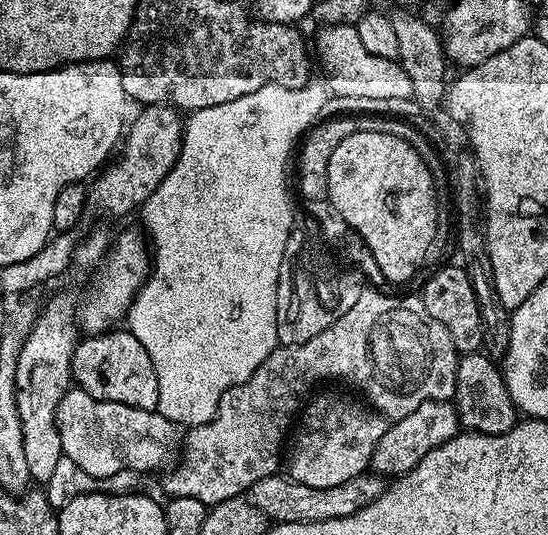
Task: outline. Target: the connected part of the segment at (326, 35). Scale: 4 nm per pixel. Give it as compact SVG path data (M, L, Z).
M334 24L320 26L316 34L315 57L320 57L324 69L323 81L329 95L357 97L359 99L389 99L391 97L412 97L410 76L401 68L399 61L374 56L367 51L362 40L358 40L355 25Z

